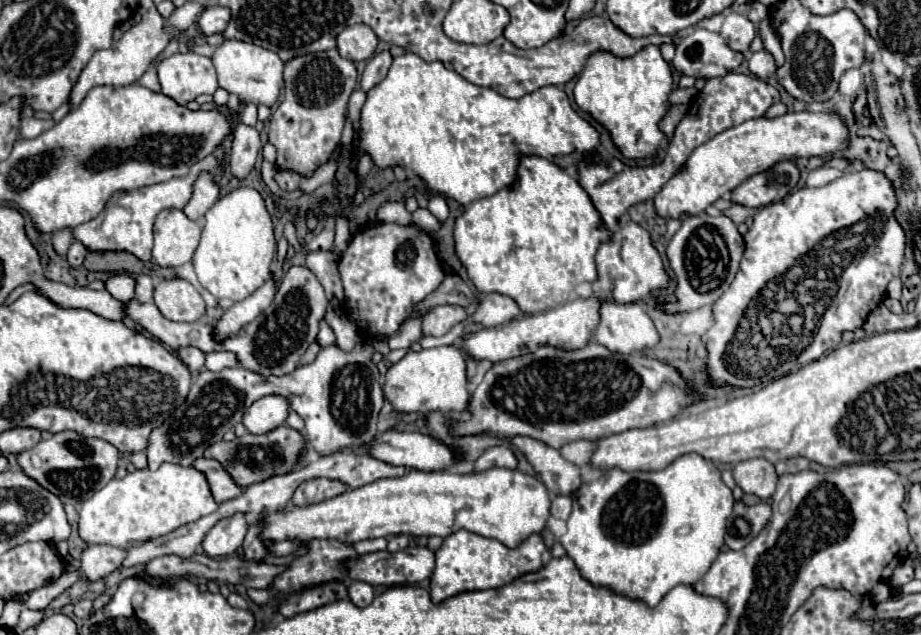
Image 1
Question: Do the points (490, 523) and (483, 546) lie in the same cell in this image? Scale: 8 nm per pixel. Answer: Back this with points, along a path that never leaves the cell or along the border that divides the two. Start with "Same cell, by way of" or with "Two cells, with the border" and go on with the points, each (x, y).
Two cells, with the border (445, 538), (456, 531), (465, 529), (466, 531), (482, 535), (482, 537), (498, 539), (500, 543), (510, 547), (510, 549), (519, 547), (527, 539)

